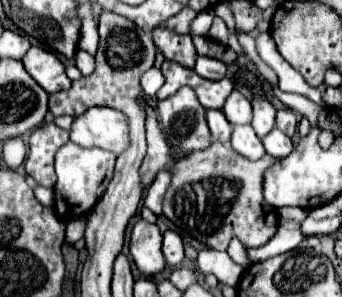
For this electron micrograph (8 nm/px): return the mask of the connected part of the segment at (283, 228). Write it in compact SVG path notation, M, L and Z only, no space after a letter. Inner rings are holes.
M282 222L278 228L278 234L268 244L264 244L260 248L250 248L246 252L248 252L250 262L264 262L266 258L272 258L282 252L298 248L302 240L304 240L304 234L300 232L298 222Z

